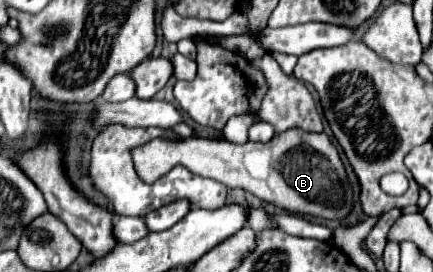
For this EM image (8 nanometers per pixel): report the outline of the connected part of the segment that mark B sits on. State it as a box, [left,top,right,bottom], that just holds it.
[132,129,354,223]

